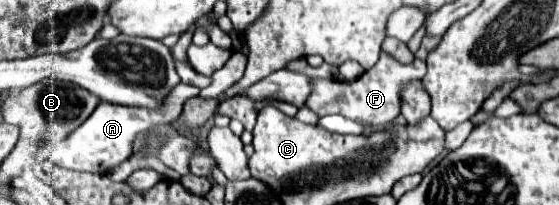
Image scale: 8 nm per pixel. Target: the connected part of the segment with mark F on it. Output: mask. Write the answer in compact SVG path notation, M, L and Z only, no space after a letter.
M381 51L377 65L371 67L369 71L365 71L359 79L355 79L351 83L345 83L339 79L319 79L319 77L309 79L311 93L305 101L305 107L311 109L319 117L339 113L339 115L353 119L367 127L389 125L401 113L399 91L401 91L403 83L407 83L411 79L421 79L425 75L425 71L427 71L427 67L425 67L425 61L421 61L421 59L413 59L413 63L405 65L405 63L399 63L395 57L391 57L389 53Z

